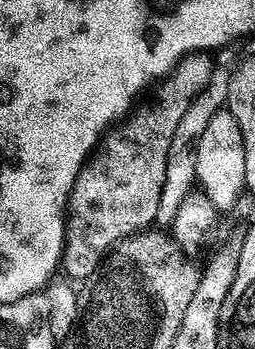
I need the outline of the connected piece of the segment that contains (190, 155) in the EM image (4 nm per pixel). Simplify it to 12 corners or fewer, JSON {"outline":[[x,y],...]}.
{"outline":[[217,65],[181,117],[155,223],[171,225],[196,182],[194,145],[226,106],[231,71]]}

